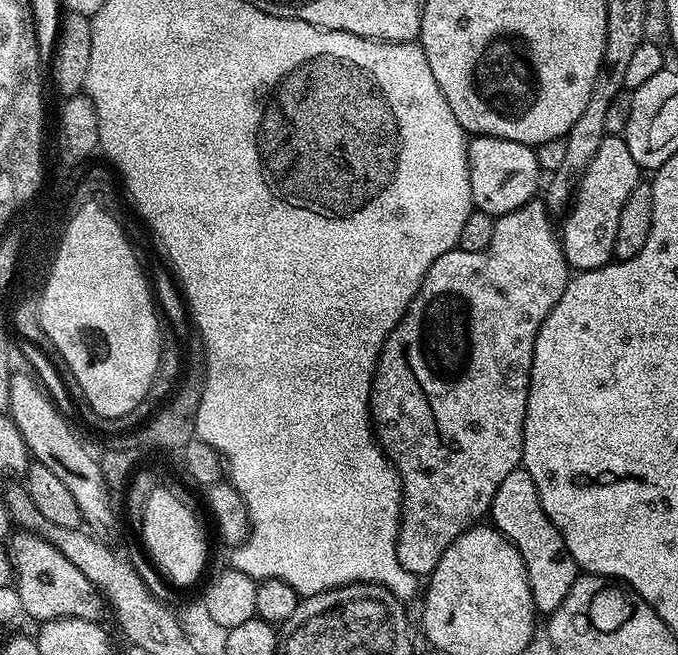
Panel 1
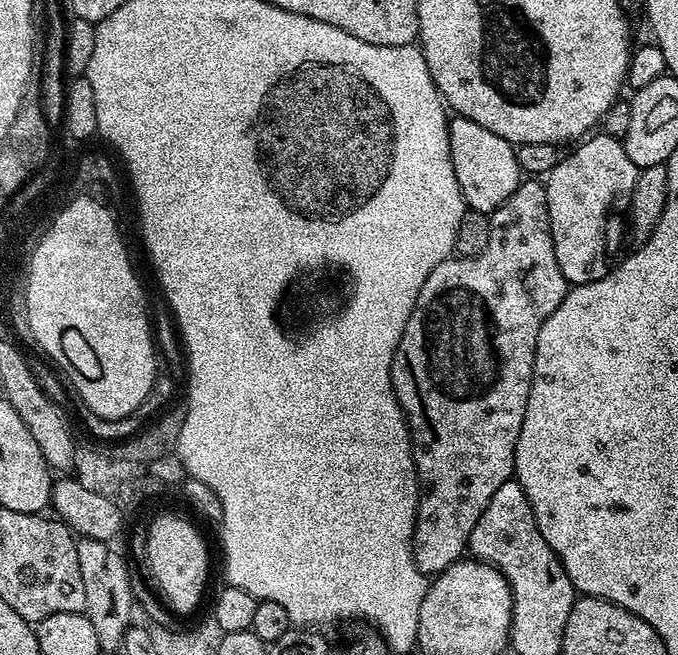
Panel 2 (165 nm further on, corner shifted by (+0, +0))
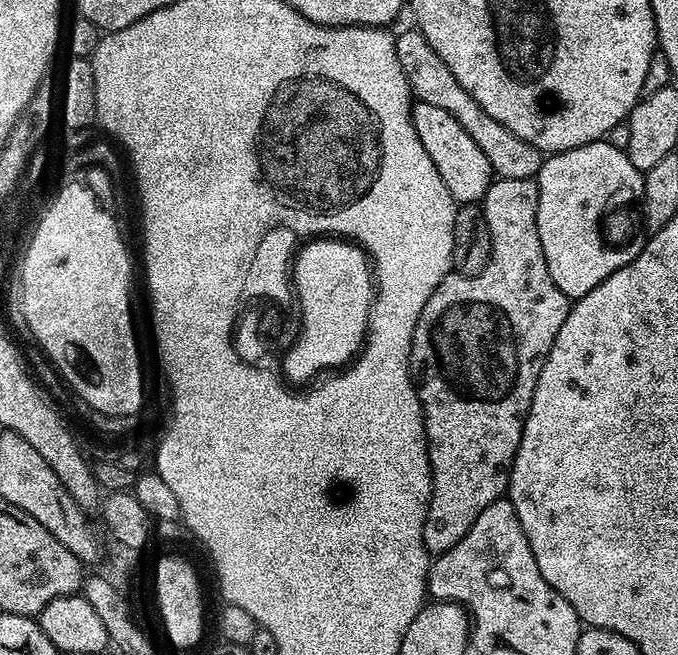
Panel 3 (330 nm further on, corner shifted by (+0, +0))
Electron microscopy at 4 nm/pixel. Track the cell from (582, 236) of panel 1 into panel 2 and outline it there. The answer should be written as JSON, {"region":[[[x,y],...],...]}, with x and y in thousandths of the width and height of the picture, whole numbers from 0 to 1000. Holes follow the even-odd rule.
{"region":[[[873,205],[851,218],[844,234],[833,237],[805,270],[805,308],[808,337],[817,363],[817,394],[823,394],[823,412],[836,424],[839,435],[869,434],[888,424],[900,412],[897,391],[891,386],[891,347],[897,342],[897,322],[914,298],[931,295],[938,282],[938,250],[929,247],[919,218],[892,205]]]}

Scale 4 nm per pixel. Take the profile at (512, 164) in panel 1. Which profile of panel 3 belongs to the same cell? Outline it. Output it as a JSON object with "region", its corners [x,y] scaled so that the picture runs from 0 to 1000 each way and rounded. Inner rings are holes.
{"region":[[[614,153],[608,162],[608,191],[617,198],[617,211],[622,211],[622,223],[634,235],[646,266],[652,266],[652,278],[658,278],[658,290],[671,302],[674,313],[699,311],[712,307],[717,290],[726,282],[729,264],[723,253],[723,241],[711,232],[711,223],[699,217],[681,192],[658,168],[646,162],[634,162],[634,156]]]}

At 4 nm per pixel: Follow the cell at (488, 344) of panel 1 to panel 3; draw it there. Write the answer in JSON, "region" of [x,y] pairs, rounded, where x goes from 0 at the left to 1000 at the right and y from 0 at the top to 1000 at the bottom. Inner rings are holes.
{"region":[[[727,273],[726,282],[714,298],[711,316],[726,359],[726,392],[717,412],[711,412],[711,418],[704,421],[662,418],[643,438],[640,449],[634,449],[634,461],[628,461],[628,467],[622,467],[617,498],[611,498],[605,560],[617,576],[614,600],[619,605],[619,618],[625,627],[625,661],[631,670],[631,698],[637,707],[637,759],[631,768],[625,832],[637,846],[664,840],[676,827],[681,827],[681,821],[687,821],[687,809],[693,809],[693,803],[699,803],[699,797],[705,797],[705,785],[711,785],[711,779],[717,779],[717,773],[723,773],[748,753],[755,707],[767,679],[773,646],[782,626],[782,614],[788,608],[788,589],[794,589],[794,571],[799,571],[799,559],[811,540],[811,528],[817,528],[817,516],[823,516],[823,504],[829,504],[829,492],[841,469],[838,452],[829,449],[829,443],[823,443],[823,437],[817,437],[817,424],[811,424],[811,412],[805,412],[805,388],[799,388],[799,368],[794,363],[794,284],[789,273]]]}

